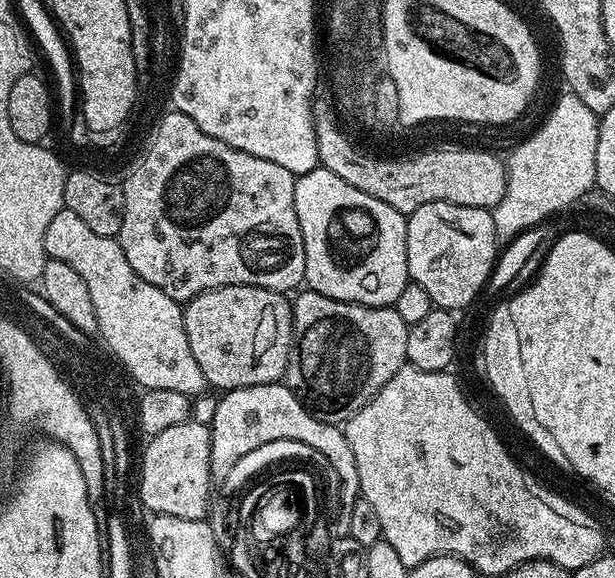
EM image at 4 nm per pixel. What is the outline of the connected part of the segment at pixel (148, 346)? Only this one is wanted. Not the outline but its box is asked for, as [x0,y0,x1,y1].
[45,207,206,399]

